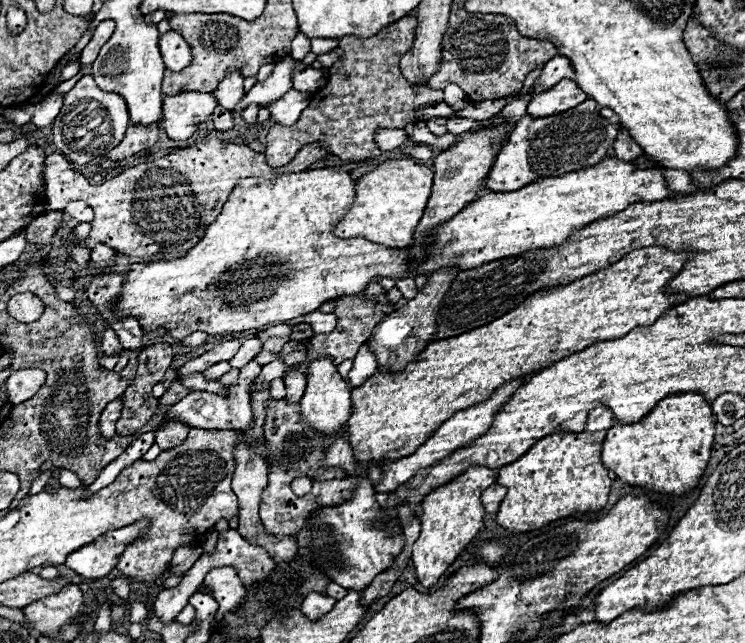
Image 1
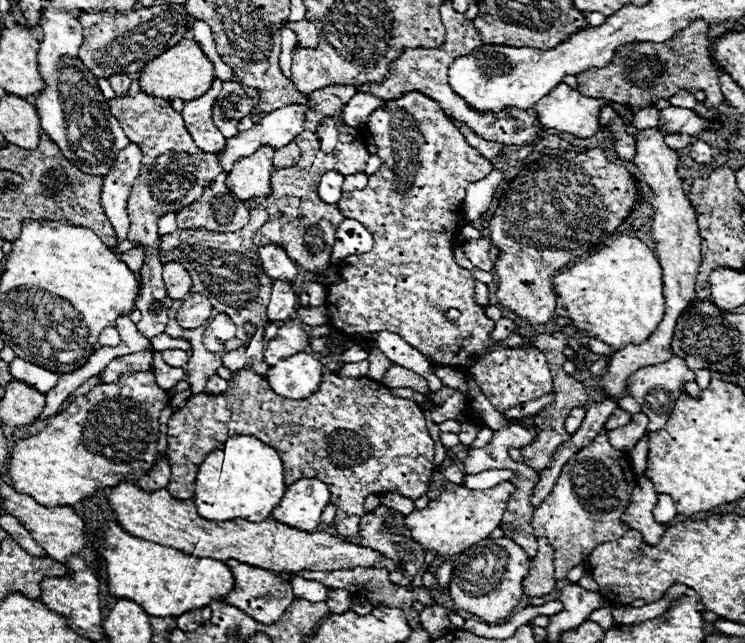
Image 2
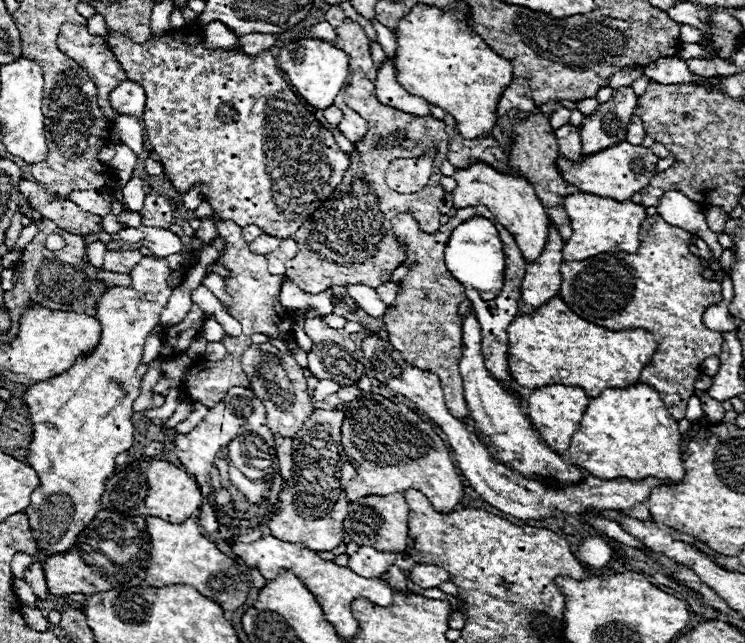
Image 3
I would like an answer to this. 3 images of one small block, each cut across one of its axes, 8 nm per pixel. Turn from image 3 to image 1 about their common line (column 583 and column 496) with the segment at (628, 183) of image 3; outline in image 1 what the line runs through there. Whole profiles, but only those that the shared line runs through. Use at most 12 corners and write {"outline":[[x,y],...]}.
{"outline":[[592,98],[546,118],[524,114],[488,190],[594,166],[620,130]]}

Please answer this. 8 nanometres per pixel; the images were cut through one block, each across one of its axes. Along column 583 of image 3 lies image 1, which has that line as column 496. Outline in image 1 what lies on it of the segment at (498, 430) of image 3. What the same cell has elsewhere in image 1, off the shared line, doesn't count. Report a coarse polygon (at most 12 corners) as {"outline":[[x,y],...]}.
{"outline":[[470,466],[424,496],[412,544],[432,588],[482,528],[492,468]]}

